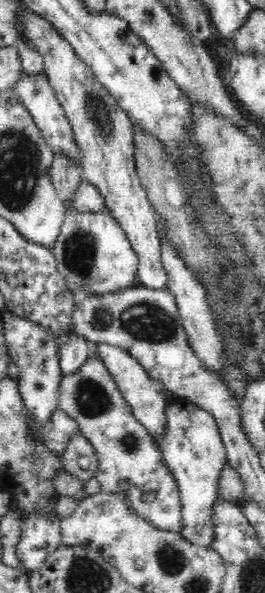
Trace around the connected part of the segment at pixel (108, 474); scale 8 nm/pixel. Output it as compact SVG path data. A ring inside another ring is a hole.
M95 352L89 354L88 360L78 370L62 377L57 409L78 423L80 433L95 448L99 462L95 477L101 492L125 494L129 508L160 531L182 531L177 480L163 461L155 438L132 414L110 371Z

